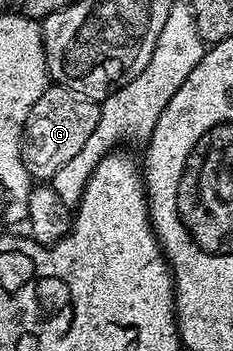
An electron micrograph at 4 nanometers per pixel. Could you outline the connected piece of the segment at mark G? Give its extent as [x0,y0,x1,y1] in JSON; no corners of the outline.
[22,86,100,180]

